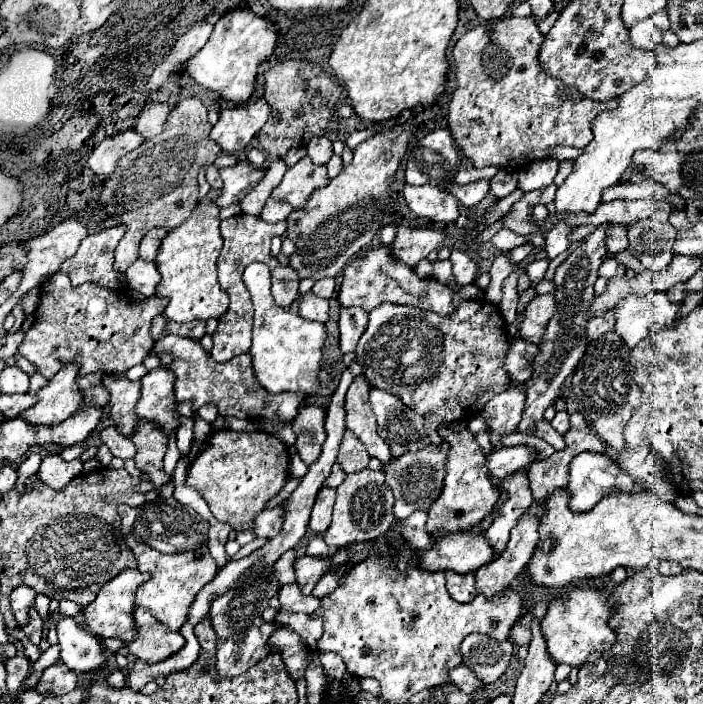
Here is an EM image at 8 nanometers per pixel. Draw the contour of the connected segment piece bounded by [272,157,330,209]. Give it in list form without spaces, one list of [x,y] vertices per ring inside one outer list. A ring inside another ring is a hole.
[[[302,157],[294,167],[290,167],[282,179],[282,183],[272,191],[272,197],[276,201],[286,201],[294,209],[304,207],[308,193],[324,187],[328,183],[326,167],[324,165],[314,165],[310,157]]]

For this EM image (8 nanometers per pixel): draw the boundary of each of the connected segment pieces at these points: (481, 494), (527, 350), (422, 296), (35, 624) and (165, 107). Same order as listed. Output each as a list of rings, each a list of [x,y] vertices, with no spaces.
[[[442,427],[438,430],[441,437],[444,437],[450,443],[450,457],[446,463],[446,479],[444,479],[444,491],[434,501],[430,513],[428,513],[428,533],[442,537],[458,531],[470,531],[472,527],[480,525],[482,519],[492,511],[496,505],[500,493],[498,487],[490,481],[488,469],[486,469],[486,453],[482,451],[480,443],[476,437],[468,431],[452,431],[448,427]]]
[[[512,339],[510,349],[506,353],[506,371],[514,381],[528,381],[532,375],[532,363],[538,355],[538,347],[532,343],[526,343],[522,339]]]
[[[378,245],[372,247],[366,255],[356,257],[350,265],[344,267],[344,275],[342,275],[342,285],[340,285],[340,293],[338,299],[342,303],[342,307],[362,307],[364,311],[370,311],[374,307],[378,307],[380,303],[400,303],[400,305],[412,305],[412,307],[420,307],[420,309],[430,309],[438,315],[452,315],[454,313],[454,293],[460,295],[460,299],[464,301],[472,301],[472,299],[480,299],[482,297],[482,289],[474,283],[462,287],[458,283],[452,285],[444,285],[432,277],[428,279],[420,279],[412,267],[402,265],[400,261],[394,261],[394,257],[390,257],[390,245]]]
[[[30,611],[30,623],[22,631],[34,645],[40,643],[40,639],[42,639],[42,619],[38,617],[36,611]]]
[[[158,103],[146,111],[142,111],[138,115],[138,123],[136,123],[136,131],[144,137],[144,139],[150,139],[158,133],[162,133],[164,129],[164,123],[166,123],[166,117],[170,115],[172,107],[168,103]]]

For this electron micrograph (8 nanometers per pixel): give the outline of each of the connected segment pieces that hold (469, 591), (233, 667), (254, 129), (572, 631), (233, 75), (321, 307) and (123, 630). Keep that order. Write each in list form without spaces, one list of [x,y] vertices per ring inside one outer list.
[[[444,571],[446,573],[446,587],[452,599],[460,603],[468,603],[476,597],[474,589],[474,573],[454,573],[454,571]]]
[[[256,561],[252,569],[240,575],[232,589],[212,601],[210,617],[212,627],[218,635],[218,653],[216,653],[216,671],[222,677],[236,677],[246,669],[254,667],[260,659],[270,653],[268,637],[276,629],[272,623],[262,619],[262,611],[268,607],[268,601],[278,593],[280,581],[274,575],[274,565],[262,565]]]
[[[258,99],[244,107],[224,109],[220,113],[218,123],[210,131],[210,139],[216,141],[222,147],[222,151],[238,153],[262,129],[268,117],[270,105],[264,99]]]
[[[580,585],[550,603],[546,617],[542,619],[542,631],[548,641],[548,653],[556,663],[568,663],[576,667],[582,665],[590,653],[608,651],[614,645],[616,633],[608,625],[610,617],[614,615],[614,607],[608,605],[608,597],[608,589]]]
[[[232,9],[218,19],[208,43],[186,63],[186,71],[206,89],[234,103],[246,103],[256,89],[258,67],[274,53],[278,31],[266,17],[258,17],[250,9]]]
[[[306,293],[298,299],[298,307],[300,307],[300,315],[304,319],[310,319],[310,321],[320,321],[320,323],[326,323],[328,321],[328,309],[330,309],[330,303],[322,297],[316,297],[312,293]]]
[[[124,569],[122,573],[118,573],[112,581],[108,581],[98,597],[84,609],[84,623],[86,629],[100,637],[100,639],[108,639],[108,637],[116,637],[122,639],[124,643],[130,643],[132,639],[136,639],[136,625],[134,625],[134,593],[138,591],[138,587],[142,583],[146,583],[150,579],[150,573],[142,573],[138,569]]]

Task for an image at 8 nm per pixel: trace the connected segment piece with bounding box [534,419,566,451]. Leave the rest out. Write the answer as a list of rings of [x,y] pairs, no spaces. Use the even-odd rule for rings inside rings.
[[[538,421],[538,425],[534,425],[534,435],[536,437],[540,437],[540,439],[544,439],[544,441],[548,441],[556,451],[560,451],[562,447],[566,447],[564,445],[564,437],[548,423],[548,421]]]

